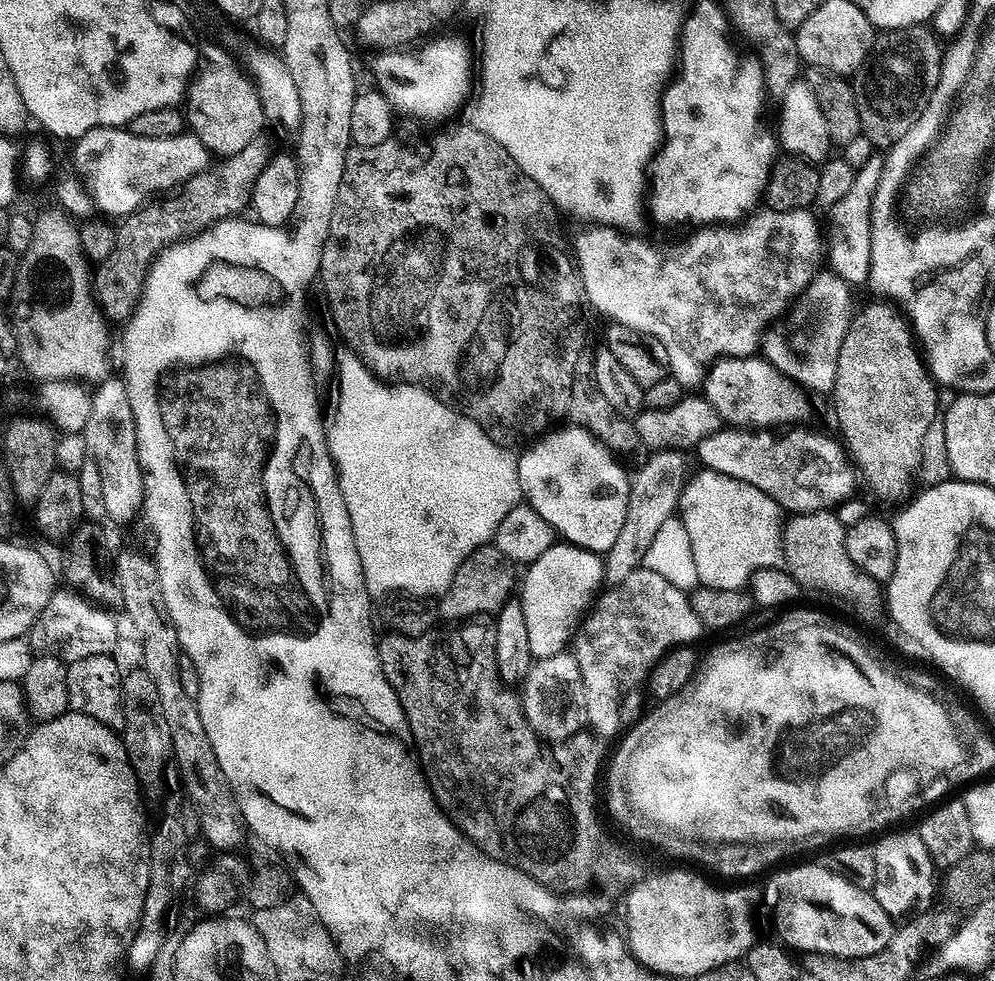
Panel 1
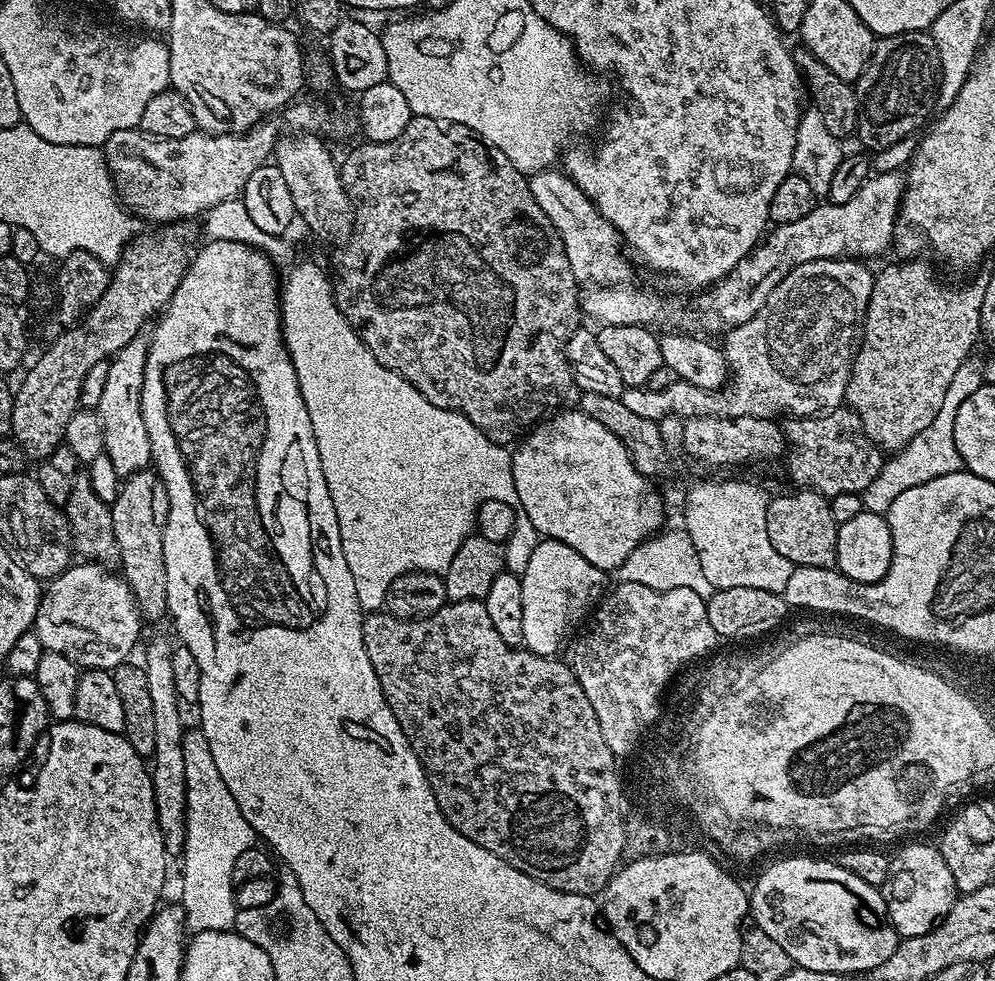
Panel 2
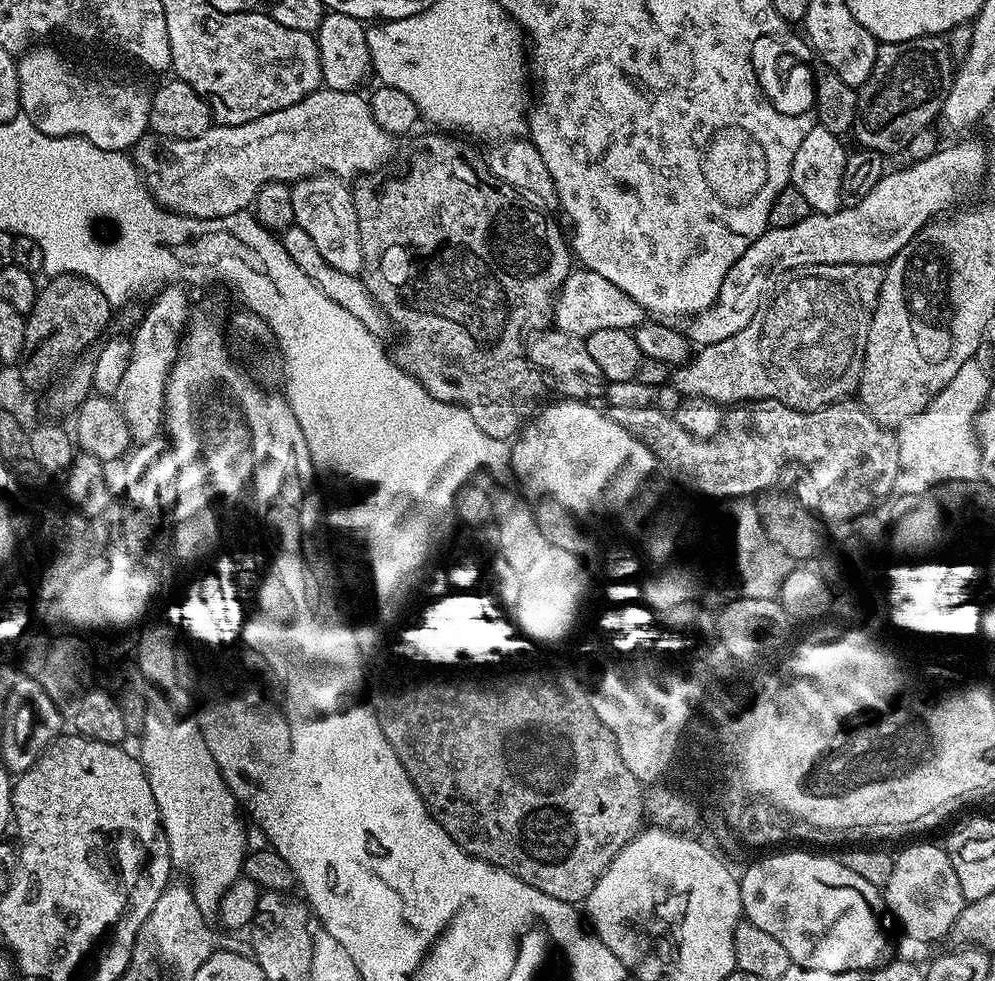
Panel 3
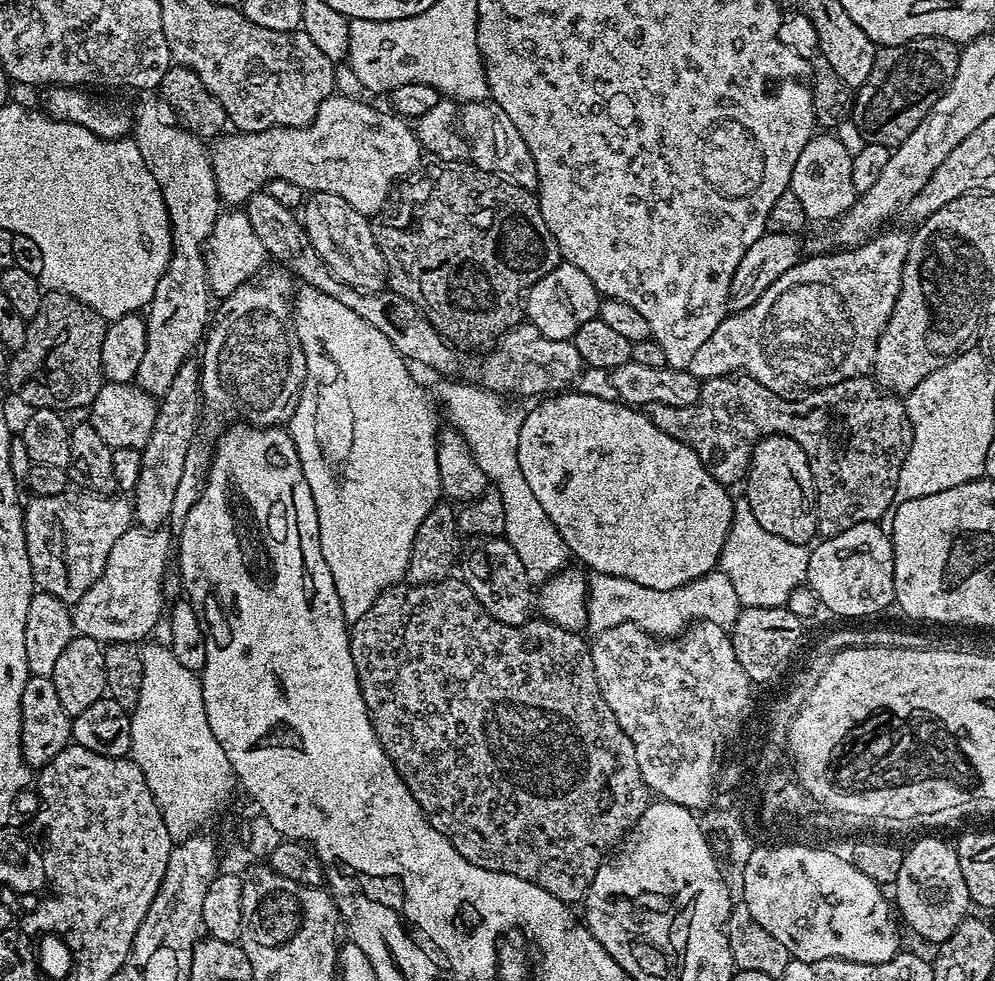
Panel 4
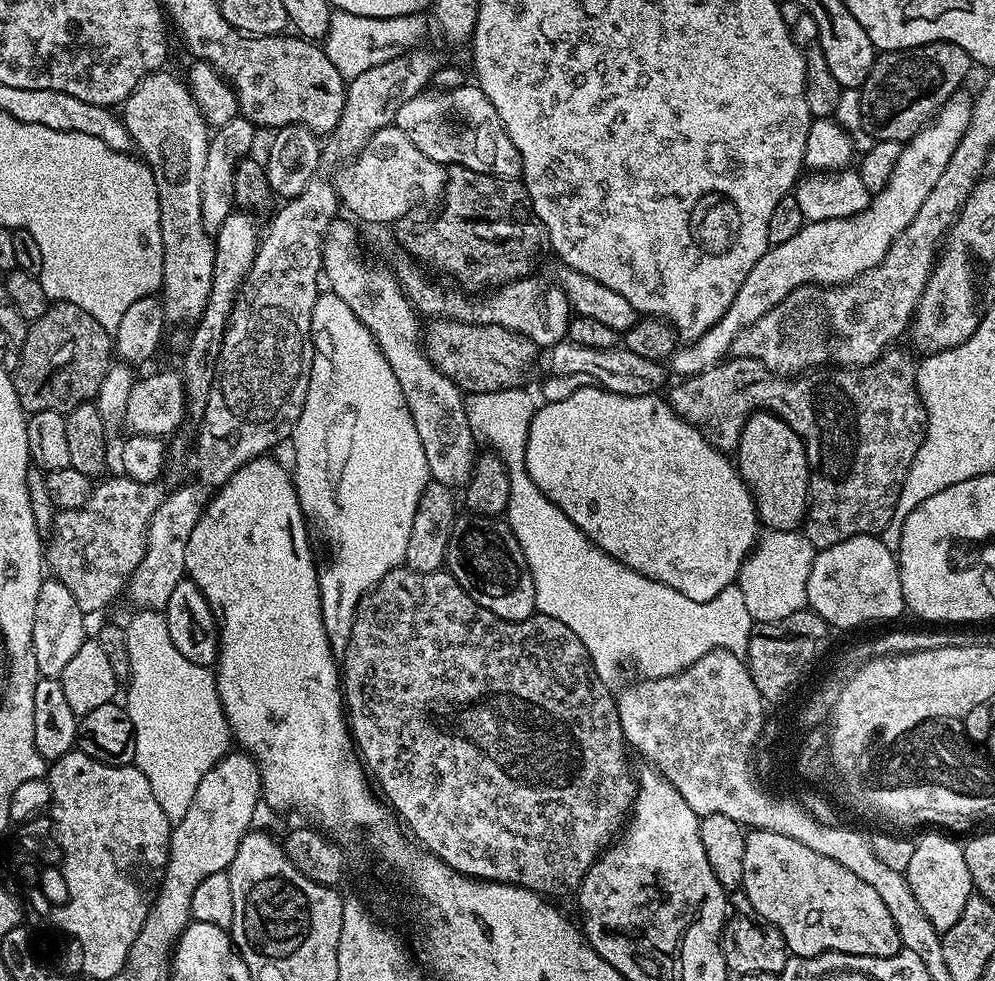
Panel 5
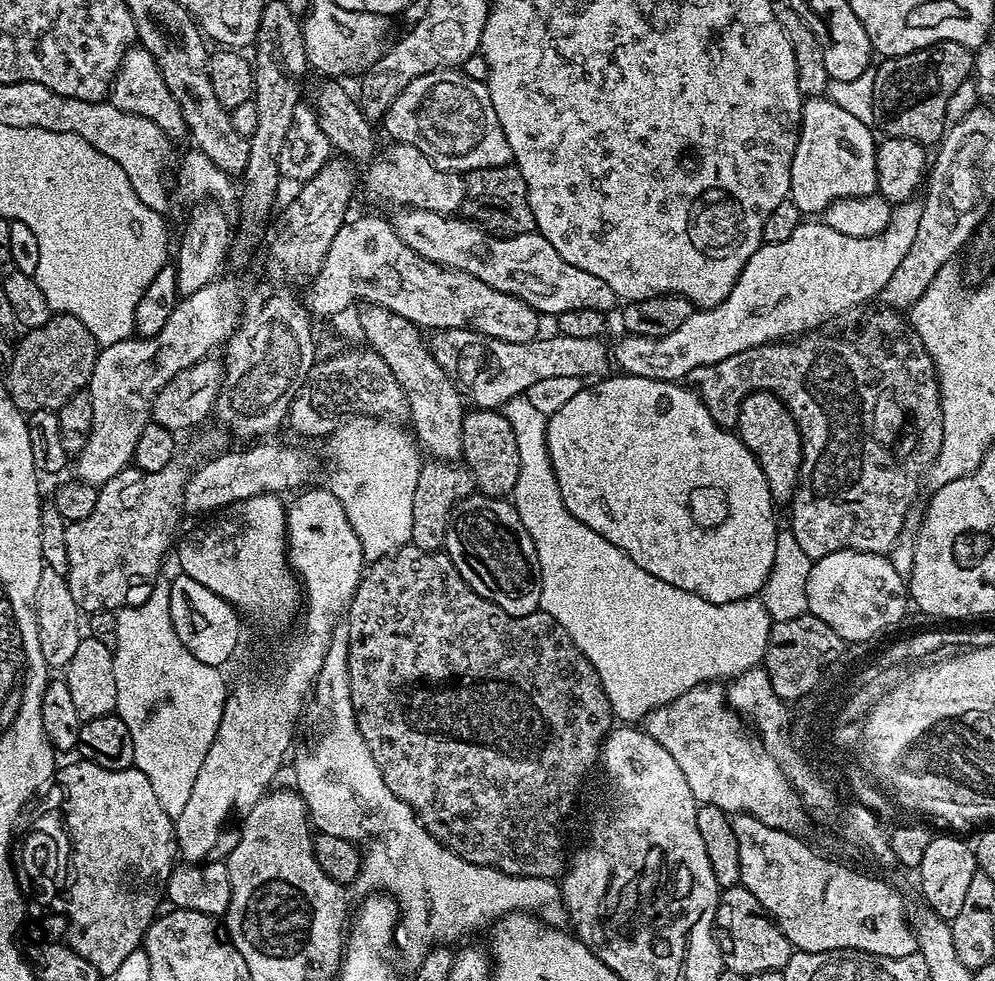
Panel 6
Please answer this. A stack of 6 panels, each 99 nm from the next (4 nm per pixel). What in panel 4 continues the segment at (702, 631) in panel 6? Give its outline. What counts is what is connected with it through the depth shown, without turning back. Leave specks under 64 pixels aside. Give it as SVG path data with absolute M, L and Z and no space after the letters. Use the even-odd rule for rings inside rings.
M479 383L452 384L448 388L448 416L451 427L462 434L468 443L468 449L474 454L482 474L486 474L491 487L502 494L502 502L506 506L506 526L504 539L514 546L518 558L522 558L522 566L526 566L526 578L534 586L565 571L570 553L566 542L562 542L562 534L546 518L546 510L542 510L538 498L526 486L526 478L522 468L518 466L518 434L520 433L521 413L515 412L507 404L505 397L499 392L490 392L480 387ZM596 574L588 580L588 626L587 631L595 634L604 632L619 624L636 624L649 636L657 638L676 638L693 622L709 620L727 629L734 623L732 616L738 618L742 605L738 602L738 594L734 594L734 586L730 578L720 584L724 592L708 592L708 600L704 600L704 584L696 588L696 592L676 592L676 596L660 596L662 590L644 592L646 586L638 586L638 582L630 582L630 578L618 578L610 574Z

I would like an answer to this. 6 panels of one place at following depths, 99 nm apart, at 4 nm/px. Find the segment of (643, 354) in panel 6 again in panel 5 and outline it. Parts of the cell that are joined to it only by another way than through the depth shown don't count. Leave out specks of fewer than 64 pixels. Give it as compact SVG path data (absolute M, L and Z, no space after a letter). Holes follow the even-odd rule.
M964 94L951 96L936 117L913 140L903 145L898 166L894 166L894 174L890 174L890 182L881 192L873 195L872 203L859 216L808 222L802 230L798 230L798 234L794 234L794 238L790 238L790 242L771 245L762 258L758 258L746 282L742 282L730 310L726 310L718 323L706 330L699 340L685 343L672 353L671 371L675 375L677 372L677 377L687 378L721 363L729 355L738 333L758 322L762 314L770 311L775 304L780 304L794 289L806 284L851 284L872 268L877 268L886 258L898 234L902 234L918 210L922 210L922 202L930 198L930 190L938 186L938 178L942 178L946 166L950 166L954 150L958 150L958 142L962 142L962 134L966 134L970 126L973 107L973 101L967 100Z

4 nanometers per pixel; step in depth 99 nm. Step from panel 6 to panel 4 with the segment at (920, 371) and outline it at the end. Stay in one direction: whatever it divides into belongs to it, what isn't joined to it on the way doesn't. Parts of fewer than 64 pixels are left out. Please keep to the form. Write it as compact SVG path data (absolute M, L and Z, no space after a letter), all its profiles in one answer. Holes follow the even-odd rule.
M743 374L719 376L718 378L710 378L701 383L699 404L691 404L690 406L666 406L662 402L654 402L653 404L647 405L646 411L650 422L654 422L654 426L658 426L658 430L662 430L662 434L670 434L670 438L678 438L678 442L686 442L686 446L690 446L702 458L706 470L710 470L712 477L715 478L719 484L725 486L733 486L732 484L736 483L739 485L741 481L745 479L748 462L752 455L752 447L756 445L760 437L785 436L786 438L794 438L794 442L798 442L798 446L802 446L802 450L806 450L806 458L810 462L812 484L816 489L816 530L817 533L824 538L833 536L834 534L842 534L842 530L850 530L850 526L858 526L858 522L876 522L881 519L879 516L885 515L884 517L887 517L889 515L890 509L896 500L898 470L902 470L902 462L906 462L906 454L910 450L910 442L912 441L912 427L910 426L908 412L904 408L904 400L901 399L899 395L881 388L875 379L868 374L843 380L834 386L815 388L812 392L797 395L795 398L785 398L774 394L774 390L766 390L766 386L762 386L762 382L758 382L754 378Z

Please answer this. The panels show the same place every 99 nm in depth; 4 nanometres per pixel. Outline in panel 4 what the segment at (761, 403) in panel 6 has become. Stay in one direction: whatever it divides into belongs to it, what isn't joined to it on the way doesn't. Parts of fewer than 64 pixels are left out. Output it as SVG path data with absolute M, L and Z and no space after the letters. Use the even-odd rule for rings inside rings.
M760 437L752 447L743 488L743 495L750 502L750 510L754 518L758 518L762 530L778 534L778 538L786 538L786 542L805 546L817 539L816 489L812 485L810 462L806 458L806 450L802 450L794 438Z

